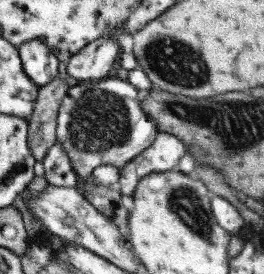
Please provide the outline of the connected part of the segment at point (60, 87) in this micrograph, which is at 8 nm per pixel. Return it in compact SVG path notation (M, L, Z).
M57 77L51 81L51 83L38 88L38 95L35 99L33 112L28 118L28 146L31 153L35 157L35 160L42 161L45 158L49 149L55 145L56 142L56 120L58 117L58 110L62 103L63 97L70 89L69 84L63 80L63 78Z

